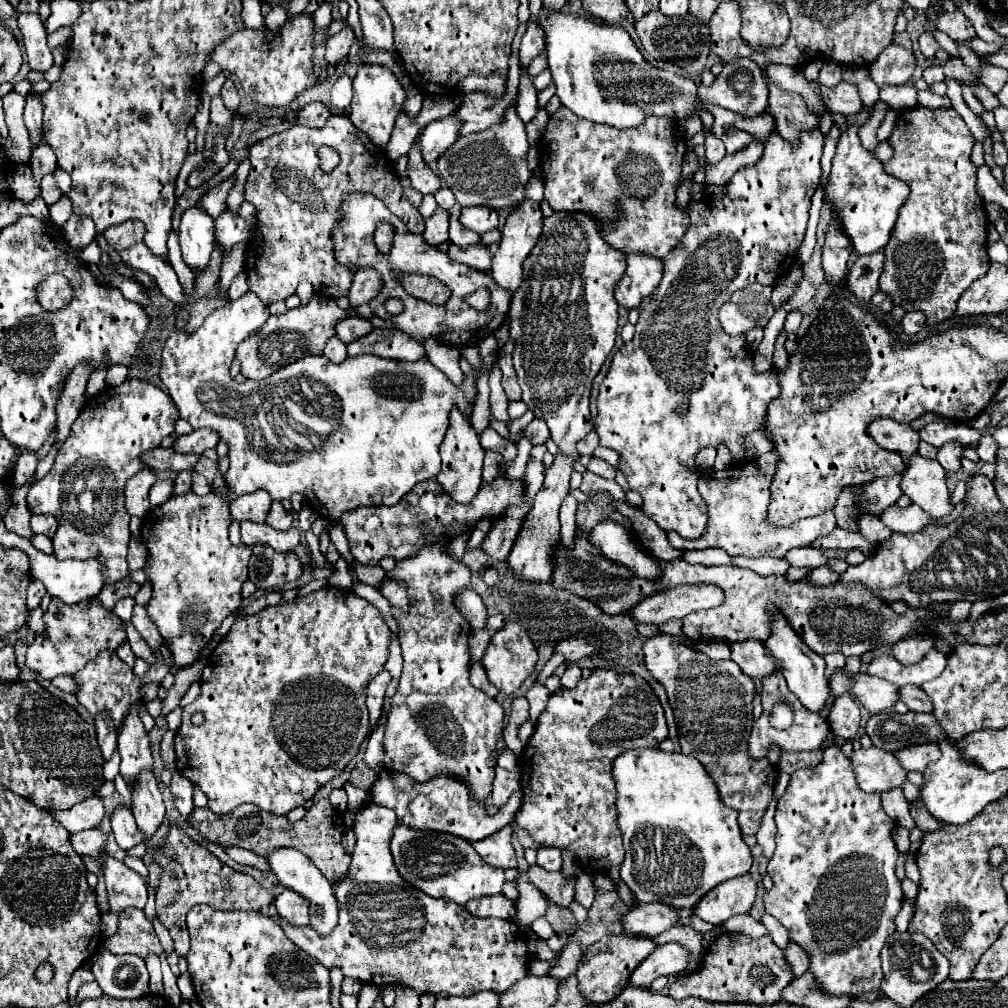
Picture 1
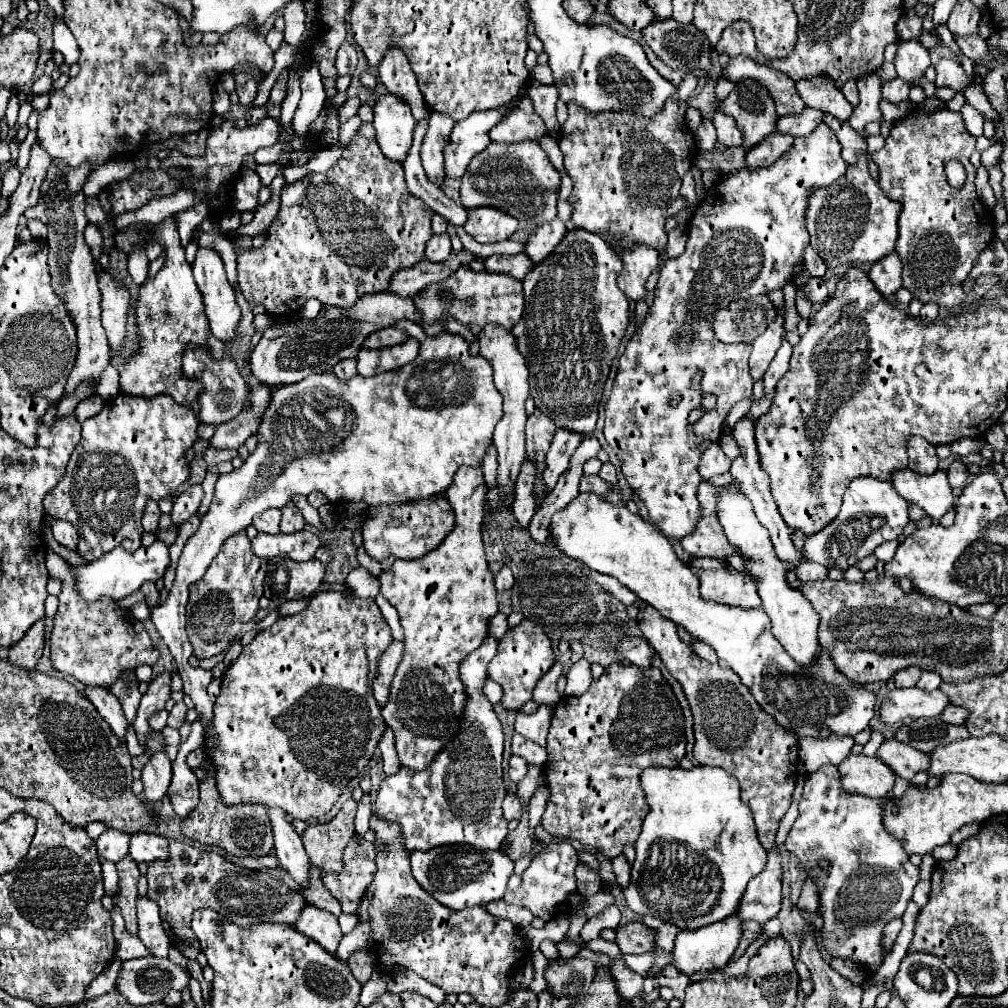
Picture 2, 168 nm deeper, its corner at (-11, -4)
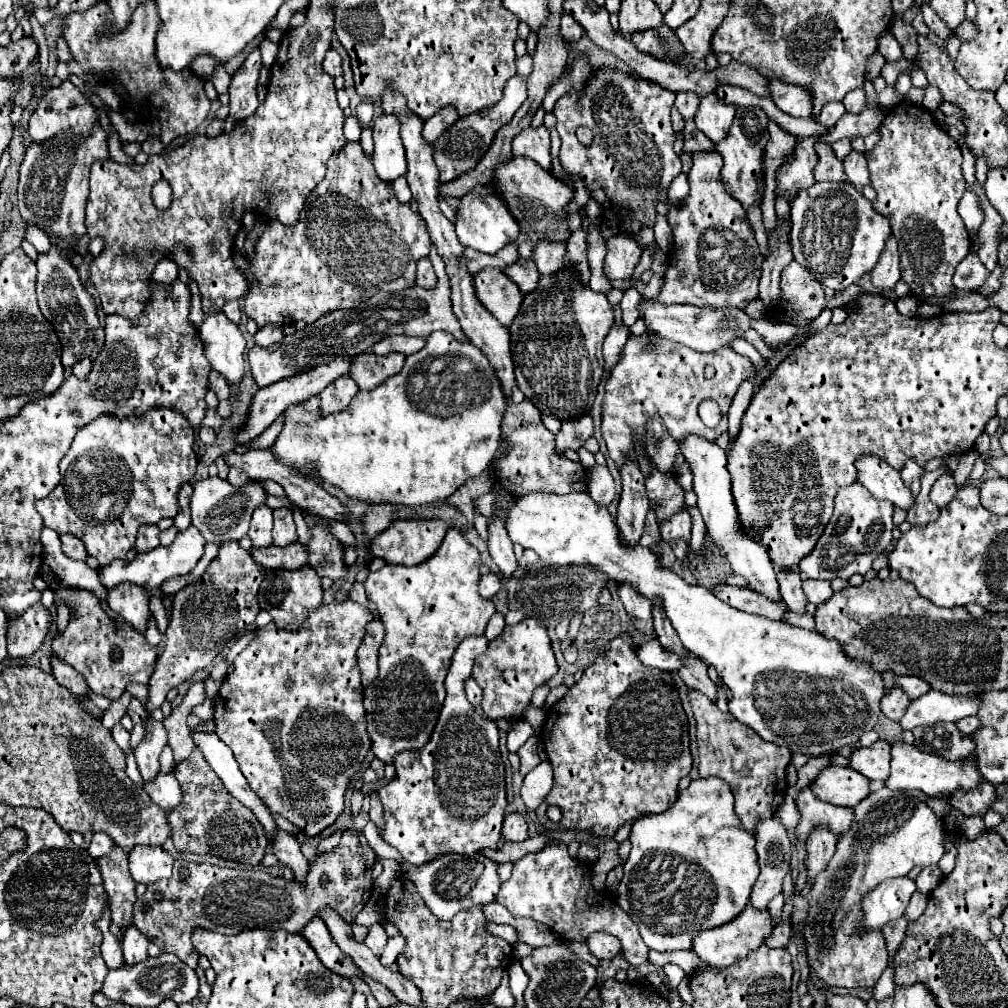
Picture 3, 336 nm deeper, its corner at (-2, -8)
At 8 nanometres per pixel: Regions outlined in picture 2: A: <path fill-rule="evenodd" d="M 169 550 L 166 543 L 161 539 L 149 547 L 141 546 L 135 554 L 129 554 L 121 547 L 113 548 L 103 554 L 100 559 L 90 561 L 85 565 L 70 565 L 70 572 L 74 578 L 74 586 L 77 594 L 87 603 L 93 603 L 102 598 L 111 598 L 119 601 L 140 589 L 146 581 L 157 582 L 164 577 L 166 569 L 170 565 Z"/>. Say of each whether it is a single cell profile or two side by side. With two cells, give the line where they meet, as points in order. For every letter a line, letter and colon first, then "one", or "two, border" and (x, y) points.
A: one

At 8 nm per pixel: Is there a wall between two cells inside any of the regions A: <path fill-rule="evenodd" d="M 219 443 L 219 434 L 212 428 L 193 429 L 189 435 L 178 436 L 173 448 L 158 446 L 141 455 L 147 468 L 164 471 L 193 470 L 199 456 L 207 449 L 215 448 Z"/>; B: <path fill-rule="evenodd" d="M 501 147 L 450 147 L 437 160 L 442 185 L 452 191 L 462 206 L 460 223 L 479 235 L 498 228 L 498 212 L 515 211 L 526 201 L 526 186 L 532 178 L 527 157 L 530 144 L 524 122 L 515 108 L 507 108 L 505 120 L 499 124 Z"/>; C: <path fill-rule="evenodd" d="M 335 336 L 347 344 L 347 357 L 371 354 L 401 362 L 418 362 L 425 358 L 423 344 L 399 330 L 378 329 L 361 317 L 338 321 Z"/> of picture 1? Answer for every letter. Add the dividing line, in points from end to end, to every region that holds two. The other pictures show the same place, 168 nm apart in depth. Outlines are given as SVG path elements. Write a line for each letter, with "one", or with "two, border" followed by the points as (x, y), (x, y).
A: two, border (173, 447), (179, 452), (190, 452), (199, 455)
B: two, border (463, 208), (471, 205), (484, 205), (493, 208), (497, 212)
C: two, border (375, 330), (371, 330), (362, 337), (347, 344)

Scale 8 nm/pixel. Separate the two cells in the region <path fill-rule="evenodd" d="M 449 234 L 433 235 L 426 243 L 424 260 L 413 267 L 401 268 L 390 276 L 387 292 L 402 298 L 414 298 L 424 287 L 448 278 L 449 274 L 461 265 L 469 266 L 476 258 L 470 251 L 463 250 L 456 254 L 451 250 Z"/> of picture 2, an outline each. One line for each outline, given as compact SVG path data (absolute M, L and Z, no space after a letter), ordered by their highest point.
M435 234L431 236L431 239L426 243L424 258L431 262L442 263L442 261L445 261L450 257L450 254L452 253L451 246L449 234Z
M463 250L460 254L452 252L447 260L442 263L421 260L413 267L401 268L390 276L387 292L398 295L402 298L414 298L424 287L435 282L441 282L448 278L449 274L458 269L461 265L469 266L476 258L470 251Z

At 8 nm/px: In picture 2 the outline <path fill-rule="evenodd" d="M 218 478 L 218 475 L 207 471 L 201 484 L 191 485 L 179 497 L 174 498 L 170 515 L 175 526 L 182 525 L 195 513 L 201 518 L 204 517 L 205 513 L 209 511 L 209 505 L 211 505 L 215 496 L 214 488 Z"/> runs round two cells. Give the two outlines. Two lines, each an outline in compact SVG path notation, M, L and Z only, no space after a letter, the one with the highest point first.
M207 471L206 476L204 478L204 481L202 481L201 486L203 487L203 501L201 502L201 505L199 509L197 509L196 514L198 514L199 517L204 517L205 513L209 511L209 505L211 505L211 501L213 501L213 497L215 496L215 483L217 479L219 478L218 475Z
M195 484L183 491L179 497L174 498L170 515L175 526L182 525L197 512L204 498L203 493L201 484Z

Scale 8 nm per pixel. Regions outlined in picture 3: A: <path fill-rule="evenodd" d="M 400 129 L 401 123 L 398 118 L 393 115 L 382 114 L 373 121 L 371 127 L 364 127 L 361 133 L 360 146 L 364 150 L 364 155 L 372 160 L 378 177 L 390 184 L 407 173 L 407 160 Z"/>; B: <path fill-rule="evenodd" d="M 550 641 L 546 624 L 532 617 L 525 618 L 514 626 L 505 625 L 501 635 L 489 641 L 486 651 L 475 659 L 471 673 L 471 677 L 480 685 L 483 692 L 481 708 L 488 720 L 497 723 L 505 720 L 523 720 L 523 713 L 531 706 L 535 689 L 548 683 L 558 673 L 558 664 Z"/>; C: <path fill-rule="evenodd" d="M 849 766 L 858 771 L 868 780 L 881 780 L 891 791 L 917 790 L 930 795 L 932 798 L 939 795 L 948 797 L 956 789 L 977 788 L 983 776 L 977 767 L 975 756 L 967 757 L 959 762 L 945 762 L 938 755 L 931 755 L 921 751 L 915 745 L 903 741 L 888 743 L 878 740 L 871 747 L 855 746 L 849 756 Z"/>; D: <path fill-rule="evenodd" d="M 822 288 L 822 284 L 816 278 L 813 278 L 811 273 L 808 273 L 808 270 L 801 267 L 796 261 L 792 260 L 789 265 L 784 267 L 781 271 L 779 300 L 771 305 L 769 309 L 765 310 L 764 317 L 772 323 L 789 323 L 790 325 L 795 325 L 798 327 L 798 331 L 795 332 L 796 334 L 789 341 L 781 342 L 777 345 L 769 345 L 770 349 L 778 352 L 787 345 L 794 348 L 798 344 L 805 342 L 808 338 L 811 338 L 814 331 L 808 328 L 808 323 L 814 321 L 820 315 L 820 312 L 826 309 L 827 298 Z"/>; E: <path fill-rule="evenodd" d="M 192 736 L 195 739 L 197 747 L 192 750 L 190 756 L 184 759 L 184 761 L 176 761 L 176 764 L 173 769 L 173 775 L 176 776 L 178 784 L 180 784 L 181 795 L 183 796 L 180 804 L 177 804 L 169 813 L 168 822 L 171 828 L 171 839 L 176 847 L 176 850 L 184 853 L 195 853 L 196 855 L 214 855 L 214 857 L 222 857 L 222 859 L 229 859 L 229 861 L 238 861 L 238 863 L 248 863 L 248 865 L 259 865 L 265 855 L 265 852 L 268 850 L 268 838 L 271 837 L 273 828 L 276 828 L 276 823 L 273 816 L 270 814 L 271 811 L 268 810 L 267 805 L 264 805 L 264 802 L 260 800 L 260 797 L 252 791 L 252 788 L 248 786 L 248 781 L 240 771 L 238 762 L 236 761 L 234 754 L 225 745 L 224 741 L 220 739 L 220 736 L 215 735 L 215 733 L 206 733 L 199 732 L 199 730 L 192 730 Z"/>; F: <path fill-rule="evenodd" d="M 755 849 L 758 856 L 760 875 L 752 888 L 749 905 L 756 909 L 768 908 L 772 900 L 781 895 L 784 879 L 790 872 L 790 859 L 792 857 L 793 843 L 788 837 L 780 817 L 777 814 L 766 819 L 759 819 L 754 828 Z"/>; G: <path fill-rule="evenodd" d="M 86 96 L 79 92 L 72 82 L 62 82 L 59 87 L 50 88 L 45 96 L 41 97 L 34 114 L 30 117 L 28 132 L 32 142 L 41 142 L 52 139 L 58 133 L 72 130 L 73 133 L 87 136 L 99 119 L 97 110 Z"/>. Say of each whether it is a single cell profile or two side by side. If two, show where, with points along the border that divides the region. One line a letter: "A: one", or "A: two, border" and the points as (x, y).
A: two, border (371, 126), (373, 146), (371, 158)
B: one
C: two, border (890, 745), (890, 761), (888, 764), (890, 770), (885, 779), (886, 781)
D: one
E: two, border (197, 745), (225, 788), (258, 819), (267, 838)
F: one
G: one

